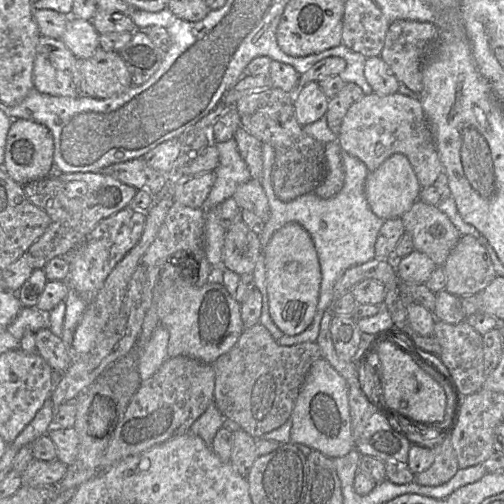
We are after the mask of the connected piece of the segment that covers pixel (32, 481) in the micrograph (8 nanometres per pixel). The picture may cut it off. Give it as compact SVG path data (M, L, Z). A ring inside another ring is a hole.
M33 458L21 473L22 486L52 485L60 482L67 472L67 465L58 459L42 461Z

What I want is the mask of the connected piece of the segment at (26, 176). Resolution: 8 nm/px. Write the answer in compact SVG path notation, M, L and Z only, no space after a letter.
M16 119L13 120L7 135L5 162L3 168L18 184L26 184L48 177L53 166L54 140L49 129L37 122Z

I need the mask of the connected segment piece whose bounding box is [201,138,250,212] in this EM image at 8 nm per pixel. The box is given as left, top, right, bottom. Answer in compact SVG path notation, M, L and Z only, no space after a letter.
M235 139L214 144L219 152L219 165L215 169L215 182L201 207L205 212L232 198L237 187L250 180L249 169Z

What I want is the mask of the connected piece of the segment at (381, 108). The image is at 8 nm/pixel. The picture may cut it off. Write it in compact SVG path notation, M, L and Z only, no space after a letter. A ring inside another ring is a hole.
M398 92L385 96L372 93L353 103L343 118L337 142L344 153L361 160L369 172L393 154L406 156L422 188L433 186L444 171L420 99Z

